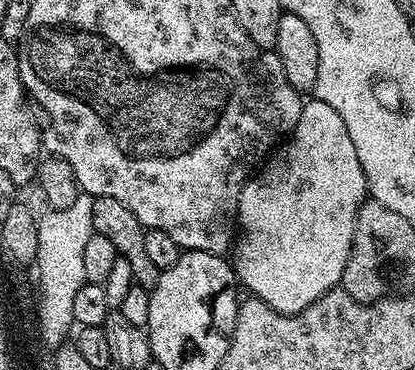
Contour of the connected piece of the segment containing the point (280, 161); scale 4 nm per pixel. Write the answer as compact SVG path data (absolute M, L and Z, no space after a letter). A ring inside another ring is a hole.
M317 99L303 104L293 133L269 161L251 176L240 191L237 223L240 236L232 253L232 264L237 280L247 294L260 298L276 312L289 315L304 311L341 282L358 212L362 202L367 200L368 188L364 167L356 155L356 147L352 147L344 119L340 119L328 103Z

